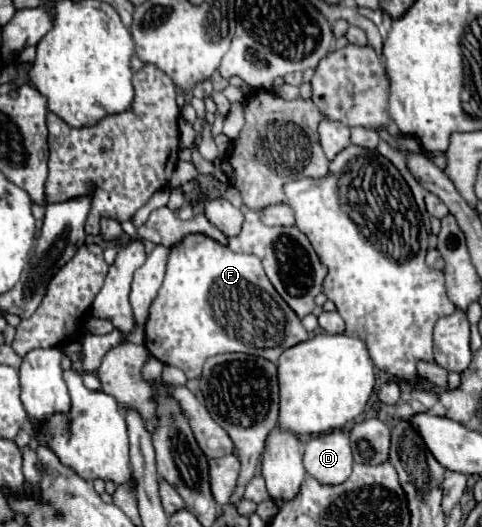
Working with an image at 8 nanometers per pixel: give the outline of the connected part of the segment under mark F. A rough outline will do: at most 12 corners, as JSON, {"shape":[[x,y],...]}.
{"shape":[[170,249],[146,349],[188,379],[308,339],[256,255]]}

